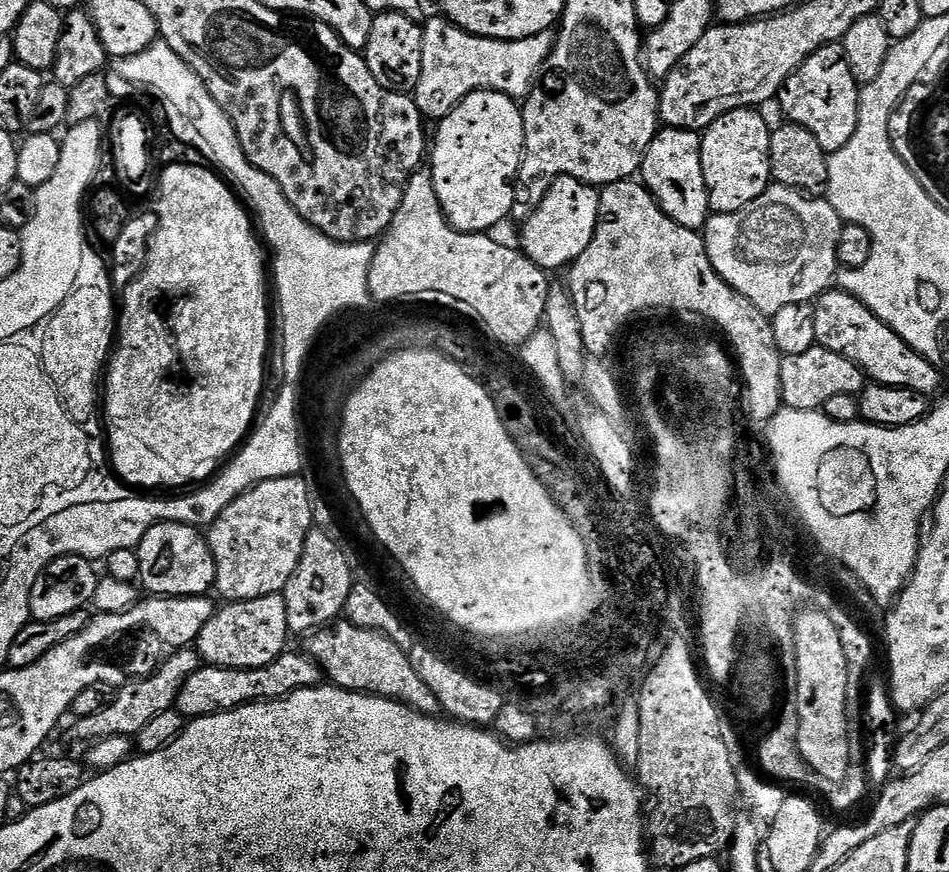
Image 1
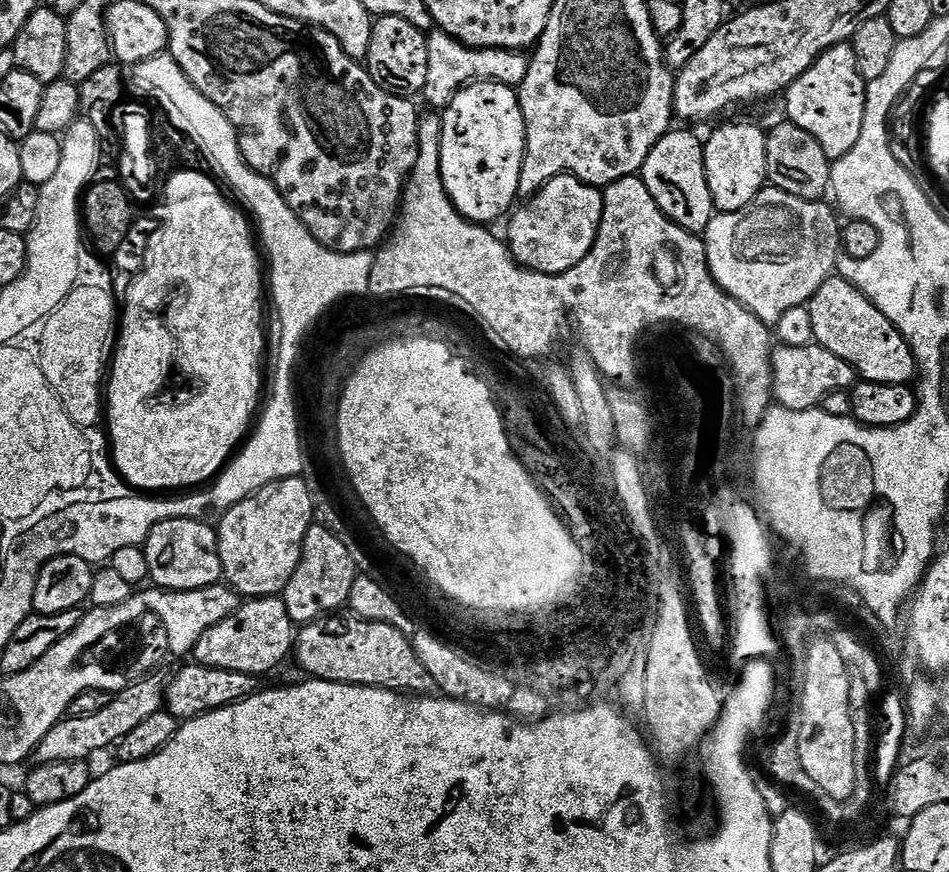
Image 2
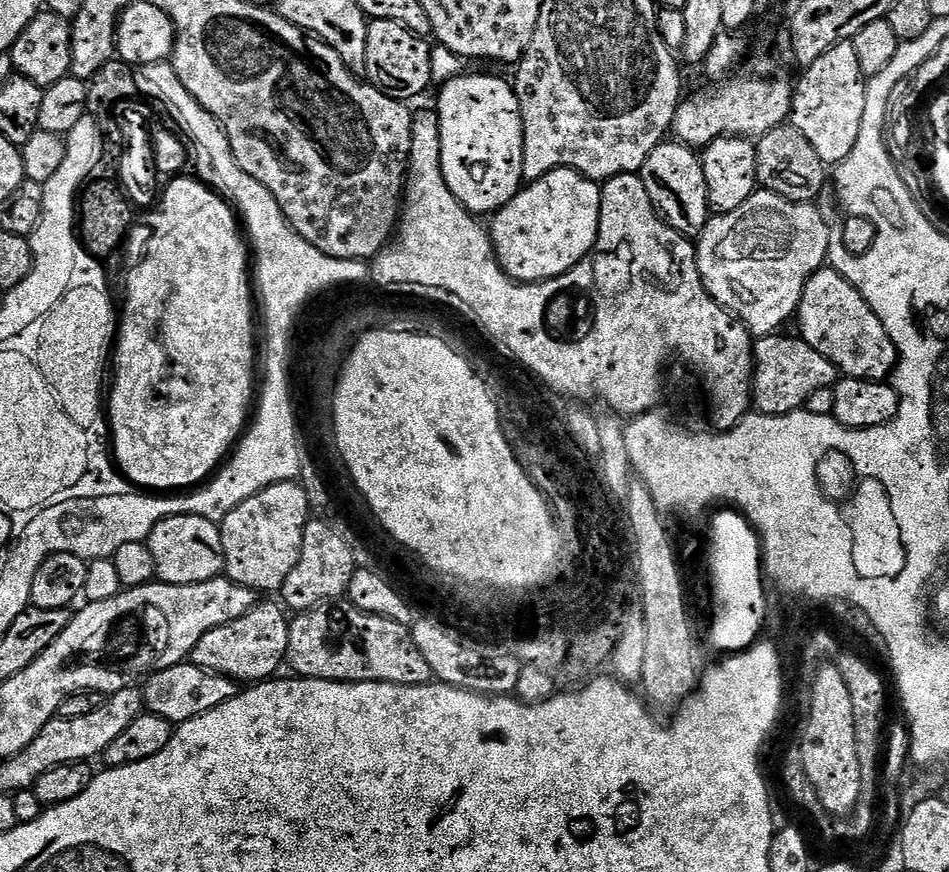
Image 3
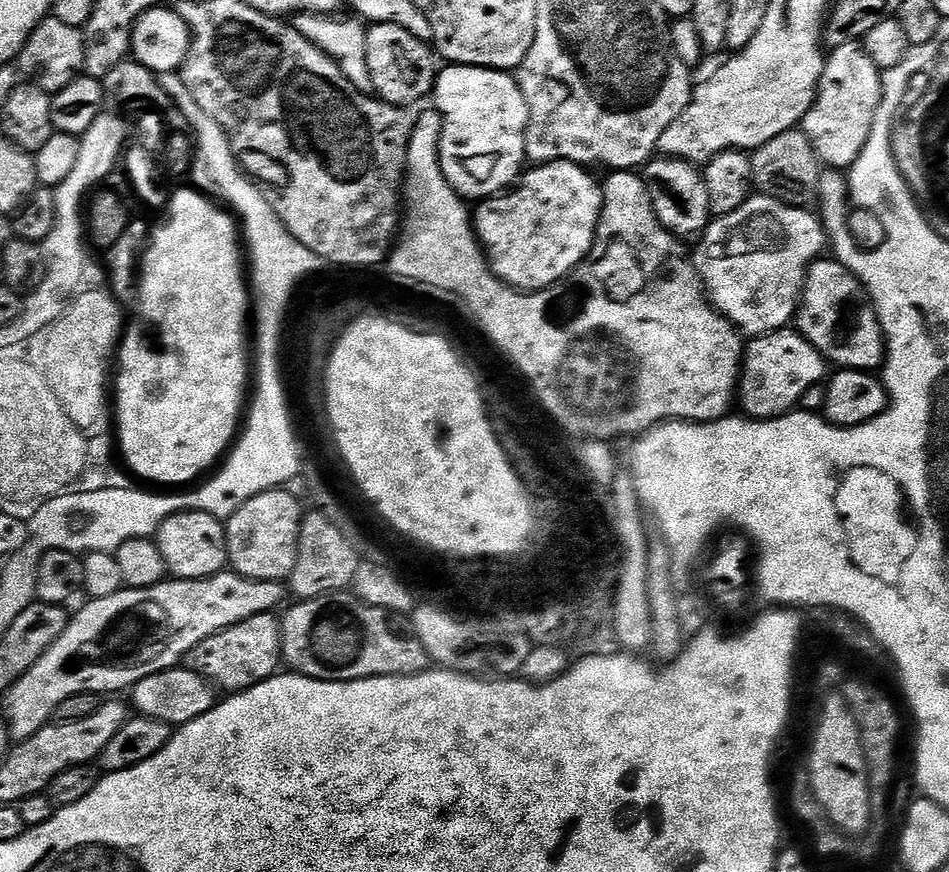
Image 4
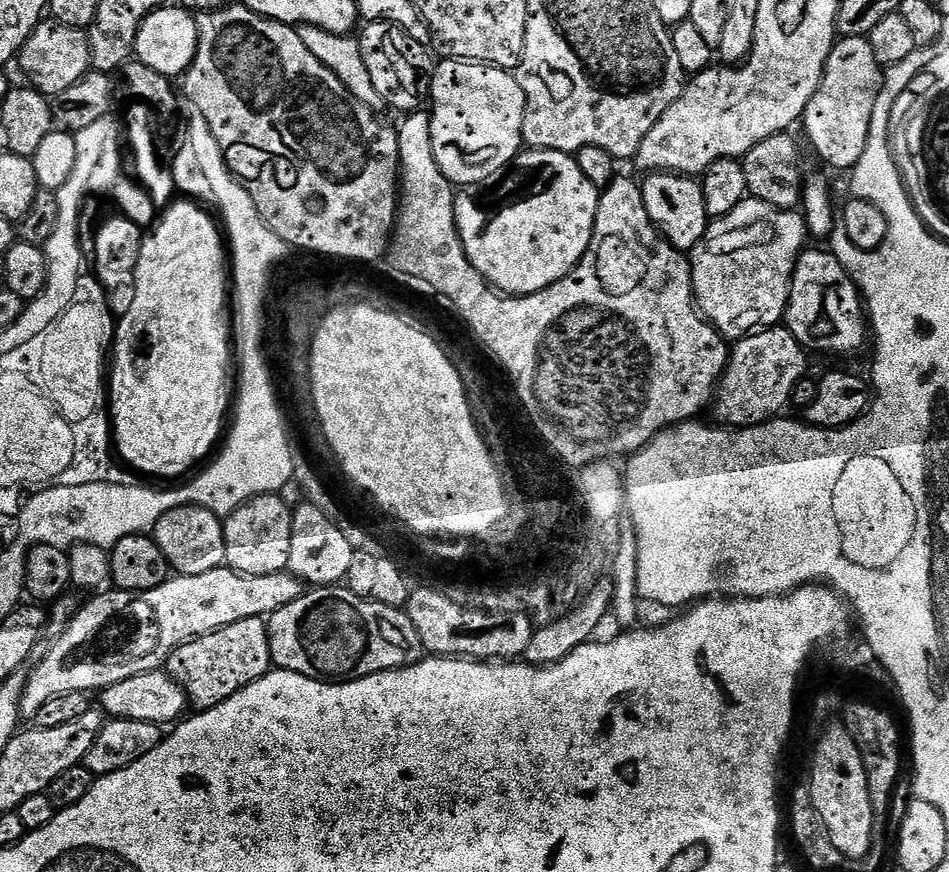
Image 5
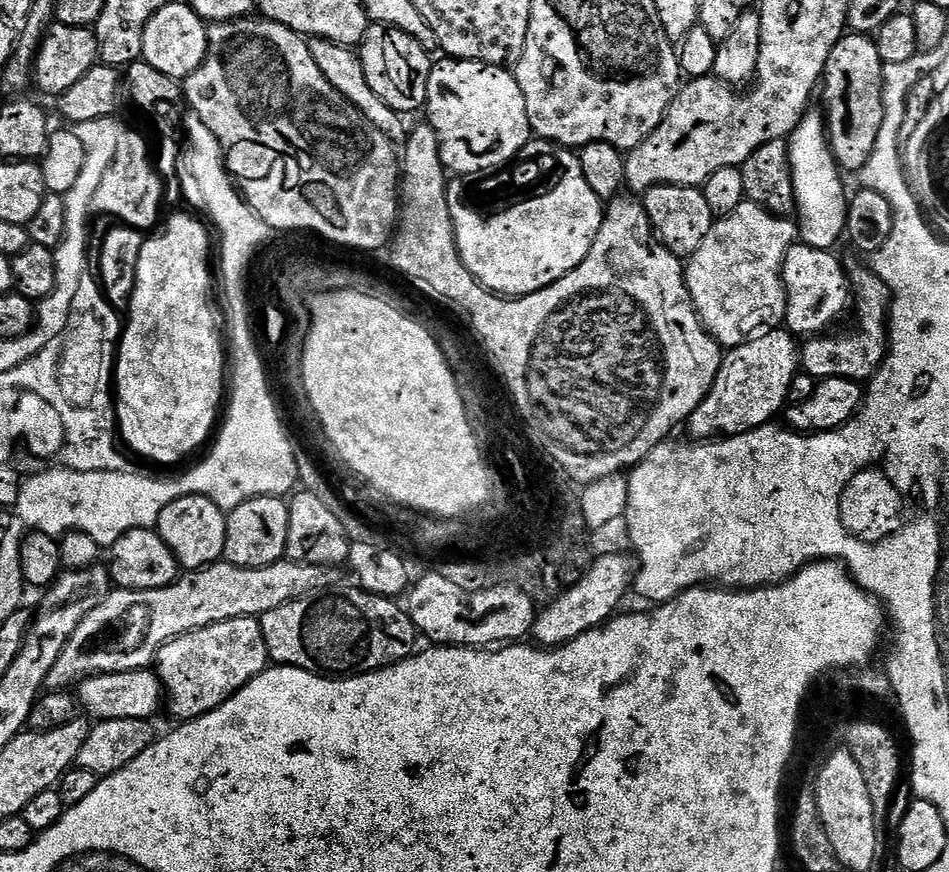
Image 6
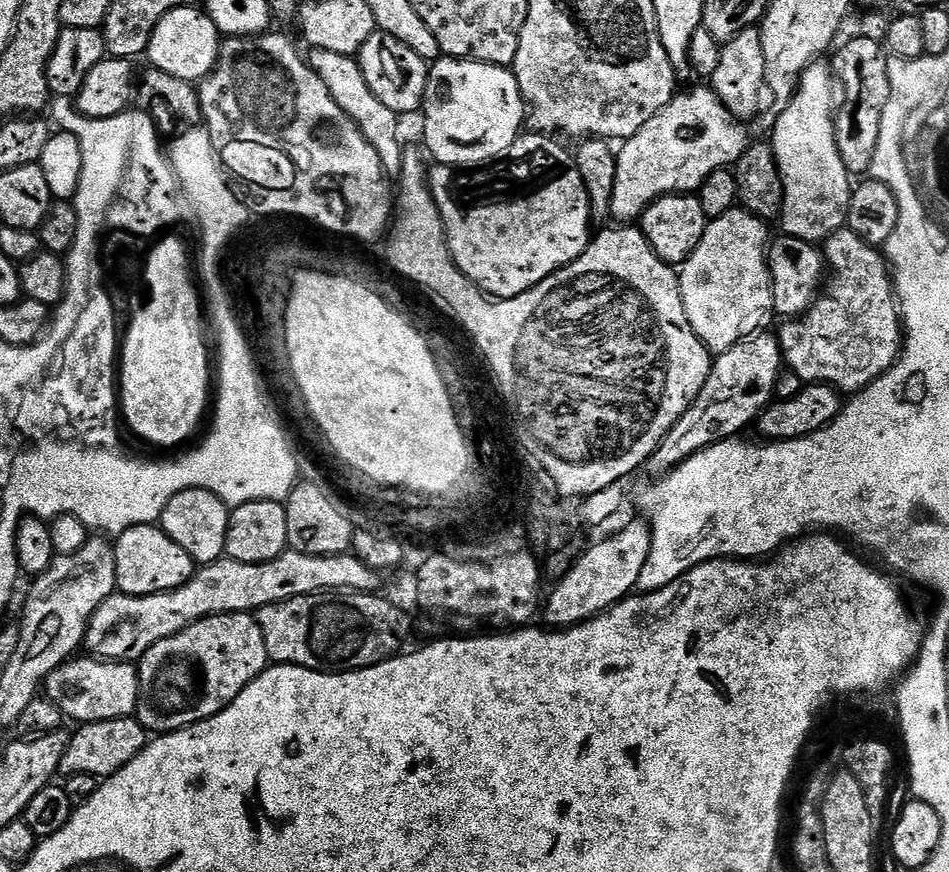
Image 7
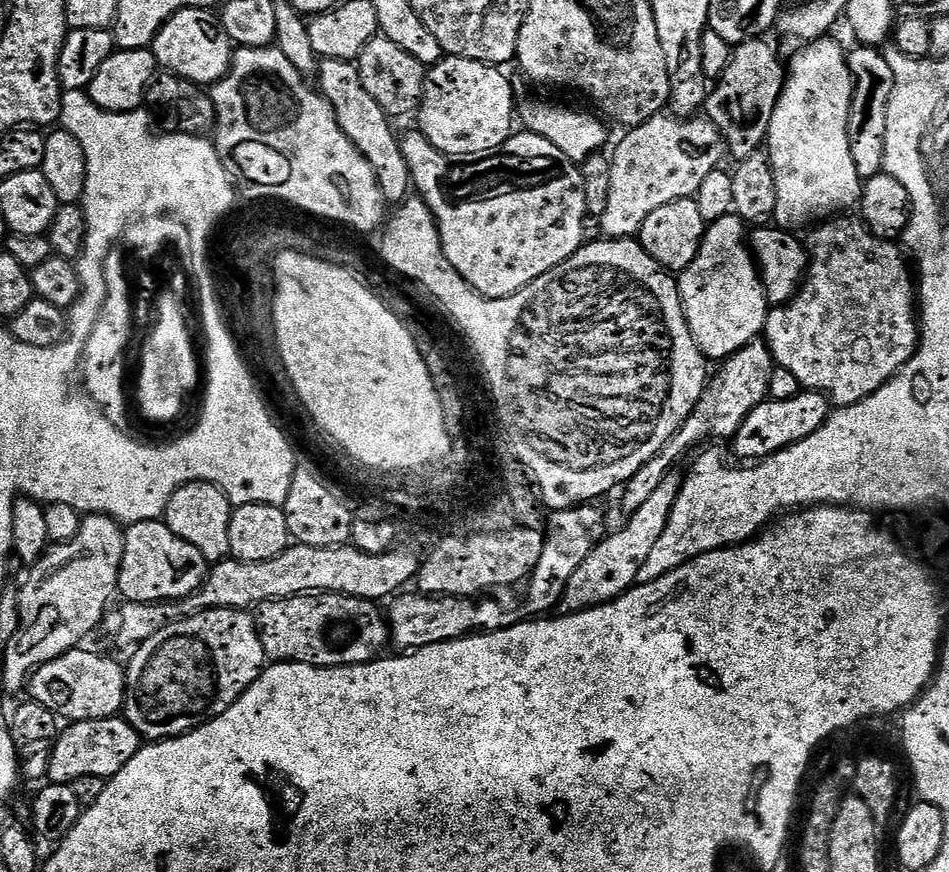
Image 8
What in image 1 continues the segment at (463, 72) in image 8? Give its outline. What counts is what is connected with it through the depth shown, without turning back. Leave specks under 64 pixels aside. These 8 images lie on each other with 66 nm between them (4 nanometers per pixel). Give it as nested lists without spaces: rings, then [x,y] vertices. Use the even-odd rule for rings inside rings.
[[[477,90],[472,92],[466,98],[462,98],[462,102],[458,102],[458,106],[454,106],[454,110],[450,110],[450,114],[446,114],[444,120],[439,121],[436,132],[436,145],[430,148],[430,171],[432,181],[436,187],[438,194],[438,202],[442,206],[442,210],[446,214],[446,218],[452,223],[452,226],[460,232],[479,232],[481,234],[491,233],[491,228],[496,228],[505,219],[511,217],[512,207],[514,206],[514,194],[518,190],[517,177],[520,174],[520,162],[524,159],[524,113],[521,105],[513,100],[511,96],[495,92],[494,90]]]

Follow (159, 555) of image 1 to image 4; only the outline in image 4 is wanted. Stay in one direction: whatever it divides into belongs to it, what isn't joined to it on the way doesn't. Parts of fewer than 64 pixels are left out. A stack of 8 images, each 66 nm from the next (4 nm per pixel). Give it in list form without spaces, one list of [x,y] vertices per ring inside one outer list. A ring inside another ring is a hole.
[[[175,512],[173,516],[167,516],[160,521],[160,527],[156,529],[155,541],[162,550],[162,558],[166,558],[166,566],[173,577],[182,580],[201,580],[207,576],[213,576],[225,571],[228,564],[228,543],[224,537],[225,525],[215,516],[205,512]]]

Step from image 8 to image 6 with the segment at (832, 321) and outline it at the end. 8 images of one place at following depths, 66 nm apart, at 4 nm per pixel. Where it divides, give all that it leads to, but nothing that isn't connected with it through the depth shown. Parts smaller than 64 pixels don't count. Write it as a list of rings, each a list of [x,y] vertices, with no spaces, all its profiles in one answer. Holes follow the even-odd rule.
[[[871,267],[851,269],[850,272],[850,288],[854,293],[854,312],[856,308],[856,329],[849,336],[828,336],[832,334],[824,334],[819,338],[812,338],[807,341],[808,344],[802,348],[802,368],[809,376],[813,378],[823,378],[826,376],[837,376],[838,378],[846,378],[847,380],[855,380],[857,382],[871,381],[876,375],[876,371],[880,369],[880,363],[886,355],[886,313],[890,308],[890,296],[885,286],[876,277],[876,273]]]

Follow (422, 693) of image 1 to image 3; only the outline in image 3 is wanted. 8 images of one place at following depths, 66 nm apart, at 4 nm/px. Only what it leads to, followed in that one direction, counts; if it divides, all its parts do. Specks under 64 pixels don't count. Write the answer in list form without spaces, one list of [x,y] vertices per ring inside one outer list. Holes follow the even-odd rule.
[[[329,602],[319,604],[306,612],[293,615],[288,626],[287,663],[297,677],[310,680],[334,680],[345,684],[358,682],[386,682],[387,684],[405,684],[418,686],[433,683],[432,670],[426,659],[422,658],[422,650],[414,643],[412,629],[407,624],[399,624],[390,618],[382,618],[378,614],[366,614],[347,602]]]

